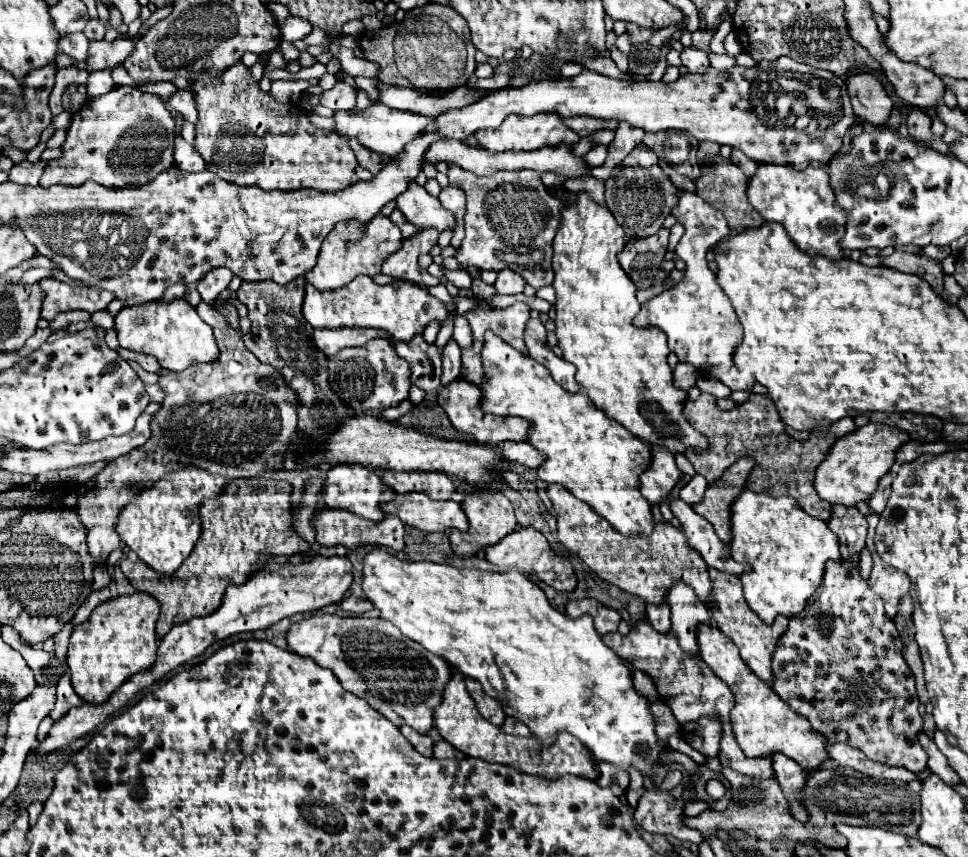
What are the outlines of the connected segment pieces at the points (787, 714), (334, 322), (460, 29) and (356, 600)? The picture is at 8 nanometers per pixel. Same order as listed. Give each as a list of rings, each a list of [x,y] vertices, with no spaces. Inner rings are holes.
[[[700,625],[698,647],[702,661],[710,665],[716,677],[726,681],[736,697],[736,705],[730,713],[732,731],[746,757],[770,757],[774,753],[784,753],[786,757],[798,761],[802,769],[818,769],[824,761],[830,759],[826,753],[826,737],[810,729],[806,717],[794,713],[790,705],[786,705],[768,683],[752,673],[752,669],[742,661],[738,647],[718,627]]]
[[[356,277],[350,281],[346,287],[336,289],[336,291],[318,291],[314,285],[306,285],[306,295],[304,295],[304,305],[302,305],[302,315],[314,329],[340,329],[340,327],[366,327],[366,329],[382,329],[386,331],[392,339],[396,341],[412,341],[416,335],[424,333],[426,325],[430,321],[438,321],[440,325],[446,321],[448,311],[442,301],[432,297],[424,287],[418,287],[414,283],[394,283],[394,285],[376,285],[370,277]]]
[[[444,5],[418,7],[408,11],[408,23],[400,23],[400,25],[394,23],[382,27],[380,31],[364,31],[360,37],[360,49],[362,49],[362,59],[372,61],[380,67],[378,79],[398,87],[416,87],[416,89],[428,87],[428,91],[436,91],[436,89],[450,91],[462,85],[462,75],[464,79],[468,79],[476,69],[476,61],[474,61],[476,47],[470,41],[470,29],[454,9]]]
[[[346,595],[342,601],[340,601],[340,607],[350,613],[350,615],[364,615],[366,611],[370,611],[374,605],[368,601],[368,599],[360,599],[360,597],[354,597],[354,595]]]

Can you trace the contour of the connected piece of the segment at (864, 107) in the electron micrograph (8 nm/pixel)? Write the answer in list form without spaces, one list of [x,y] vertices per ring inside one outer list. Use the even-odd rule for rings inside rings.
[[[854,73],[846,77],[846,87],[854,105],[854,113],[860,119],[870,121],[878,129],[886,129],[892,113],[892,101],[884,91],[884,85],[872,73]]]

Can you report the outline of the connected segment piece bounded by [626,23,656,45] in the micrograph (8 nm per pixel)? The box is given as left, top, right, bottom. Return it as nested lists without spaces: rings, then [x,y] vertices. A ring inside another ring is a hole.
[[[628,23],[626,31],[628,31],[628,35],[630,35],[630,43],[632,43],[632,45],[644,43],[644,41],[648,41],[648,39],[656,33],[656,31],[650,31],[650,29],[640,29],[638,25],[632,25],[632,23]]]

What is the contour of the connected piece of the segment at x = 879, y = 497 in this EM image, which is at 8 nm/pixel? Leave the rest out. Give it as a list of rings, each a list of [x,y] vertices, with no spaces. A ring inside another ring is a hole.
[[[888,473],[888,475],[884,475],[882,477],[882,481],[880,481],[880,485],[878,485],[878,489],[876,489],[876,493],[870,497],[870,507],[880,515],[882,511],[884,511],[884,507],[886,507],[886,501],[888,501],[888,497],[890,497],[890,485],[892,485],[892,479],[894,479],[896,475],[894,473]]]

